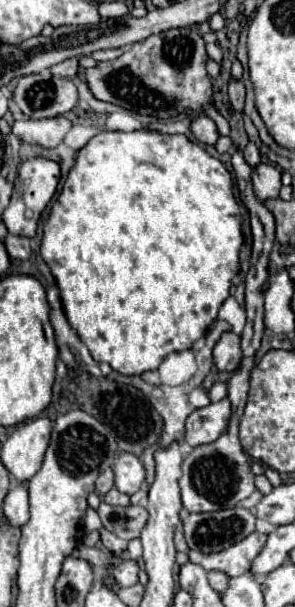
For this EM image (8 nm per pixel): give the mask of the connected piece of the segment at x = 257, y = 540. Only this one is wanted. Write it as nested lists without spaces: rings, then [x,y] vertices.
[[[255,531],[249,537],[245,537],[243,541],[239,541],[237,545],[231,545],[229,549],[225,549],[221,553],[211,553],[211,555],[193,553],[193,551],[187,549],[187,545],[185,545],[185,549],[179,549],[179,551],[189,553],[189,559],[193,563],[201,565],[207,571],[219,569],[219,571],[225,571],[231,577],[237,577],[237,575],[251,571],[253,559],[263,551],[265,541],[267,541],[267,535]]]

